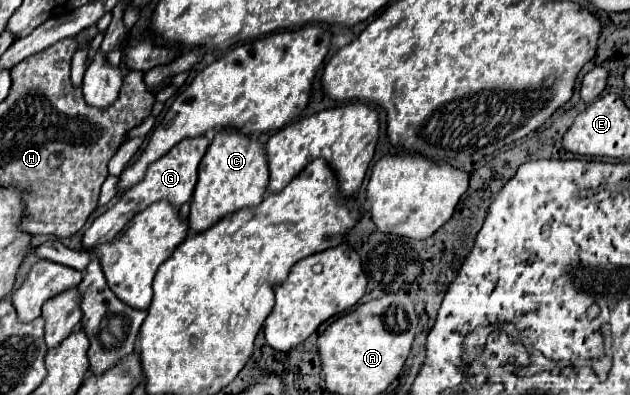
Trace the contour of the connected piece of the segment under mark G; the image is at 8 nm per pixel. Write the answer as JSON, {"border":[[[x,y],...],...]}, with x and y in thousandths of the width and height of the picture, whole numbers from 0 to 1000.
{"border":[[[316,344],[316,349],[294,349],[290,359],[284,359],[281,370],[275,370],[262,395],[256,395],[252,405],[246,405],[240,415],[240,425],[233,425],[233,441],[227,451],[227,461],[221,461],[217,471],[205,476],[192,501],[189,511],[173,527],[167,542],[160,542],[157,552],[148,557],[148,567],[135,582],[132,592],[132,633],[148,633],[154,628],[157,618],[170,618],[183,603],[183,592],[189,592],[208,557],[214,542],[221,542],[224,532],[230,532],[233,522],[252,511],[252,506],[265,506],[271,522],[278,522],[281,532],[303,506],[306,496],[306,476],[310,476],[310,461],[313,461],[313,420],[319,410],[319,400],[325,395],[329,385],[329,370],[332,370],[332,349],[329,344]]]}

